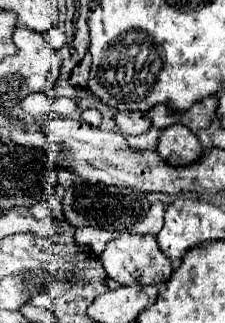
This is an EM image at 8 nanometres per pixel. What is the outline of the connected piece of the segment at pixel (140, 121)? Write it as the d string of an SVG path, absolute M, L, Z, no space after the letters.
M122 110L122 112L116 112L114 116L114 122L118 126L118 130L128 136L128 134L144 134L150 124L148 124L148 118L142 114L142 112L128 112L128 110Z

